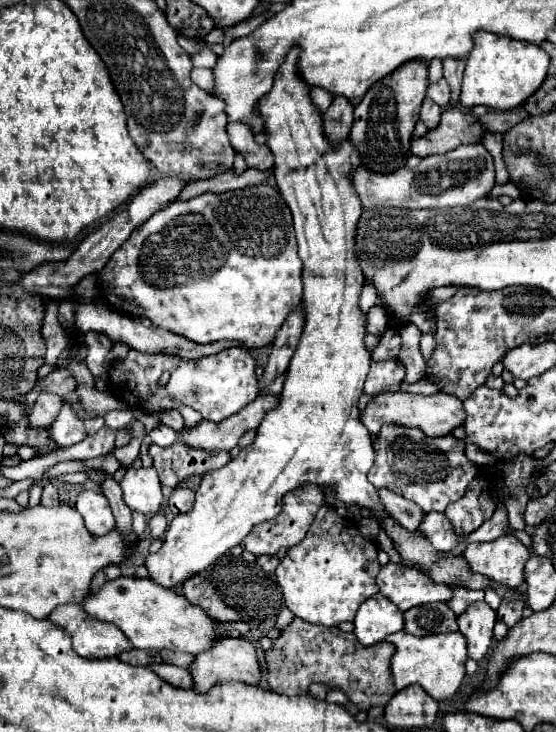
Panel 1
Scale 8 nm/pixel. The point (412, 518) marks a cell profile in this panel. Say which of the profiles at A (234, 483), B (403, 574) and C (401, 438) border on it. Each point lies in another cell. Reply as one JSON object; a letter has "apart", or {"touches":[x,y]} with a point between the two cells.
{"A":{"touches":[391,516]},"B":"apart","C":{"touches":[403,496]}}

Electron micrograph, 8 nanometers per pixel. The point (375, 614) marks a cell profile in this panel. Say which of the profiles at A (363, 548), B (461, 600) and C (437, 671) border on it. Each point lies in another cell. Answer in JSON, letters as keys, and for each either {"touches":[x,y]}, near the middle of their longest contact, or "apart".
{"A":{"touches":[361,604]},"B":"apart","C":{"touches":[394,633]}}

